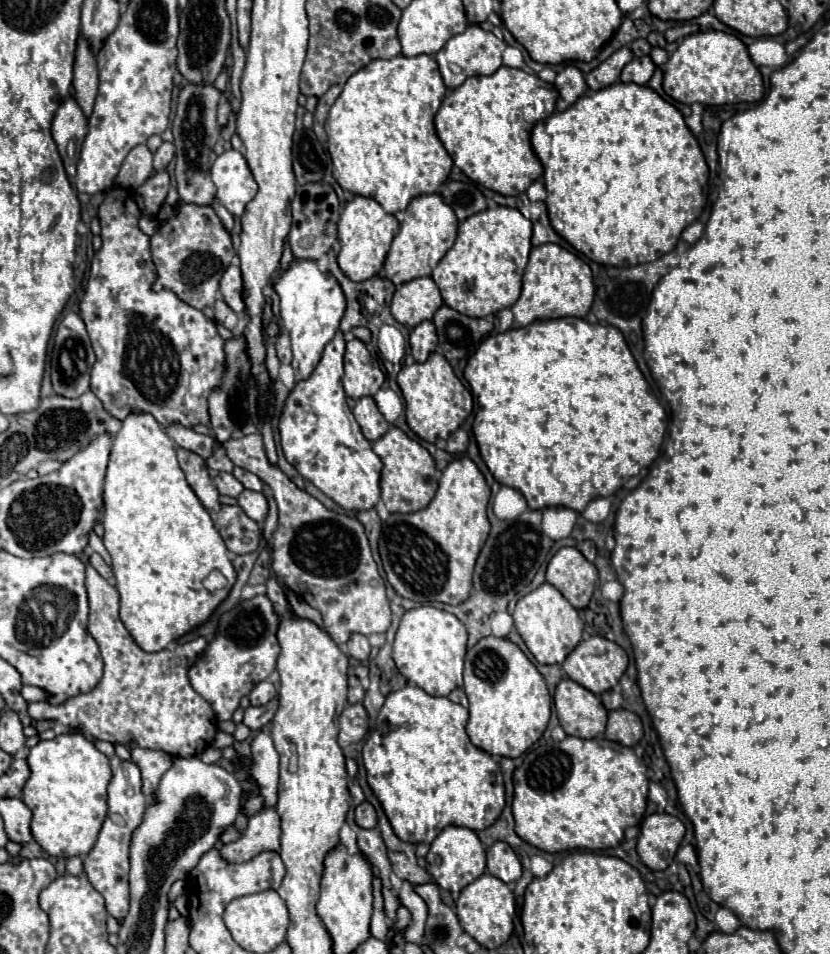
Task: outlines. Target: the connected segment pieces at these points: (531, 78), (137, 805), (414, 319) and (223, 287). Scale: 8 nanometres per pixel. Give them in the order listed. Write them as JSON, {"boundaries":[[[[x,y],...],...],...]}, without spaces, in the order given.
{"boundaries":[[[[501,67],[495,75],[489,77],[469,77],[461,87],[449,91],[443,99],[437,115],[435,115],[435,129],[445,145],[447,153],[451,155],[453,163],[475,183],[501,193],[505,197],[525,193],[527,187],[543,175],[541,161],[533,155],[531,149],[531,129],[541,119],[547,119],[555,111],[557,89],[551,83],[541,81],[535,73],[527,73],[523,69]]],[[[121,761],[111,783],[109,783],[109,811],[105,823],[99,831],[95,847],[85,857],[85,875],[91,885],[103,895],[107,911],[115,919],[123,919],[129,911],[129,845],[133,831],[141,825],[141,819],[147,809],[147,799],[141,793],[141,773],[135,763]]],[[[421,277],[397,287],[391,303],[391,313],[401,325],[413,329],[419,323],[433,319],[441,305],[443,297],[439,287],[431,277]]],[[[229,265],[227,271],[221,277],[219,283],[219,291],[223,295],[223,301],[237,313],[243,313],[245,305],[241,299],[241,291],[243,291],[243,283],[241,283],[241,269],[235,265]]]]}

